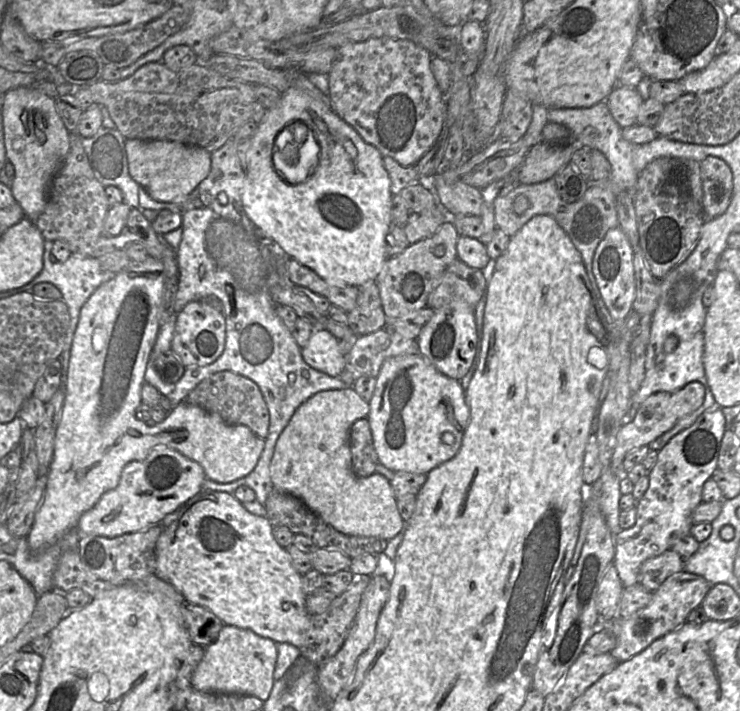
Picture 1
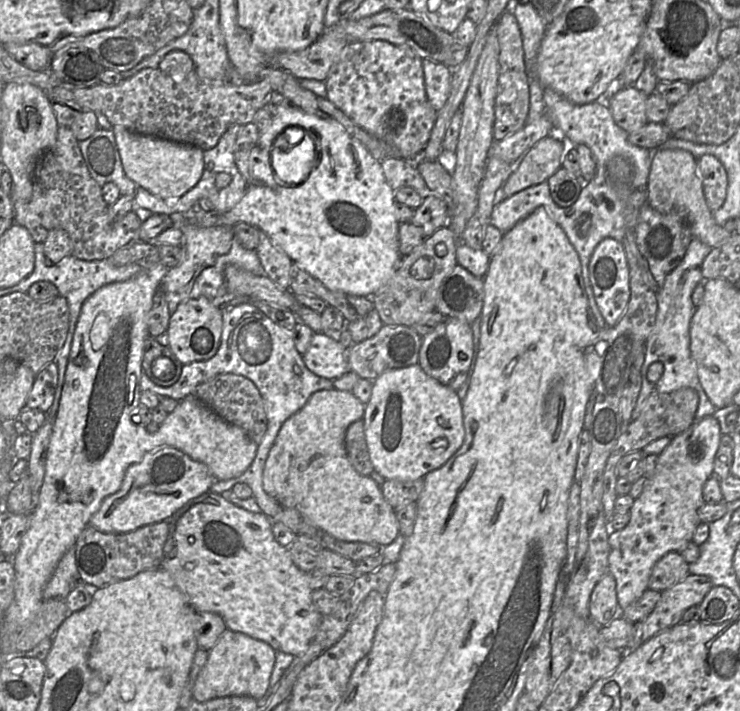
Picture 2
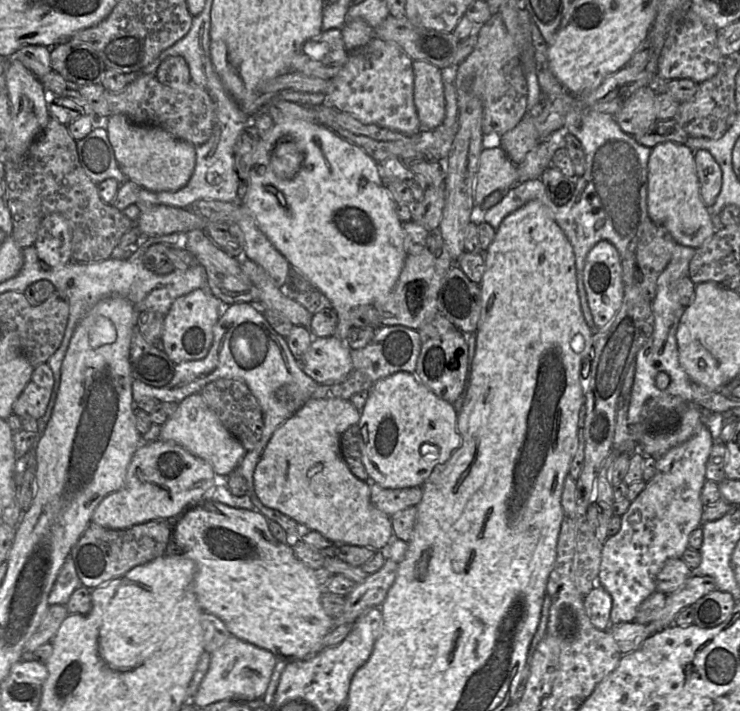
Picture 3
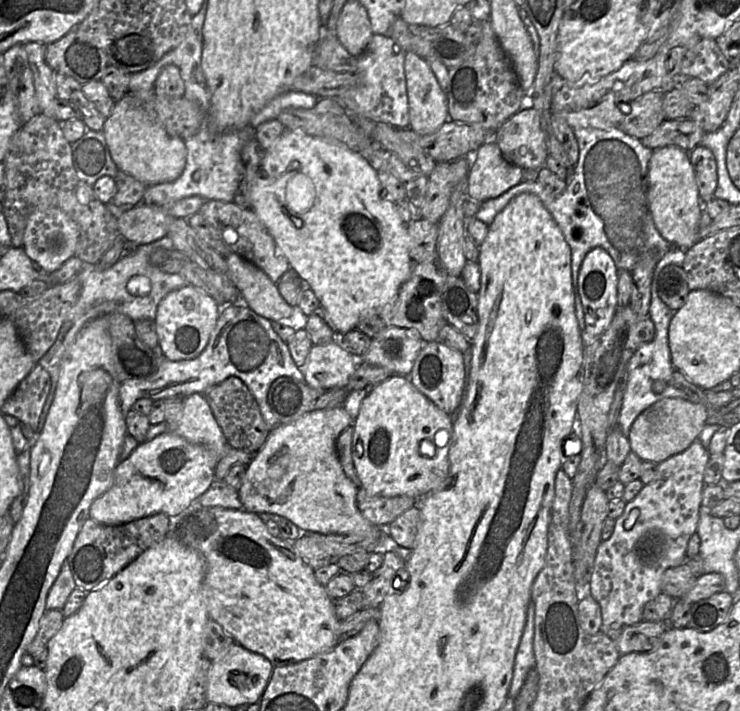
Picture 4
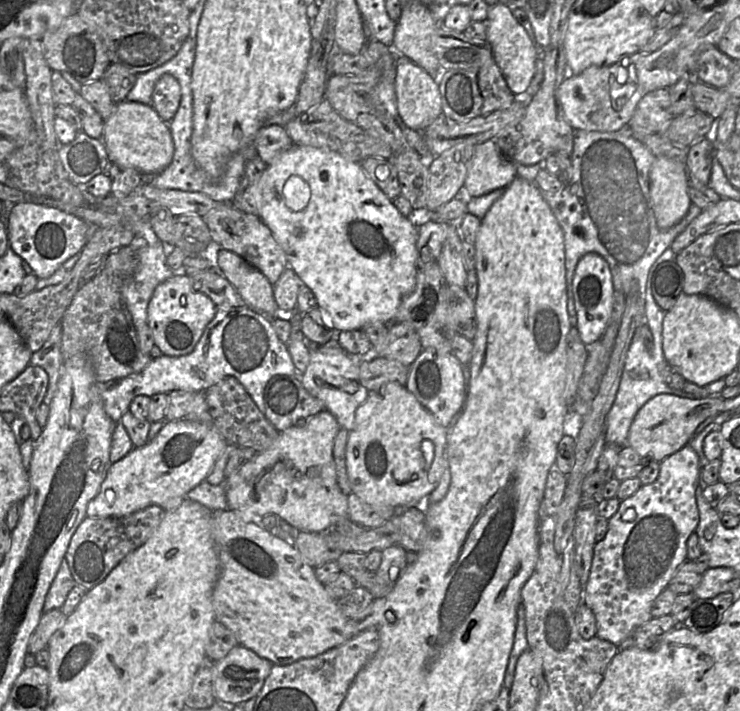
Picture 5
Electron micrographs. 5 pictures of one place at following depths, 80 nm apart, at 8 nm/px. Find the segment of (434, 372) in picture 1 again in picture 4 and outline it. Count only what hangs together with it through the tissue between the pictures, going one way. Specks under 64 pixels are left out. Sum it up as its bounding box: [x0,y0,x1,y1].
[352,375,454,503]

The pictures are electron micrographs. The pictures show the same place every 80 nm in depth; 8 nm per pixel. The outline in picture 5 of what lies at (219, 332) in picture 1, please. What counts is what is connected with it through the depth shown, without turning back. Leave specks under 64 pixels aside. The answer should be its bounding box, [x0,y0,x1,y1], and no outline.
[147,274,216,356]

